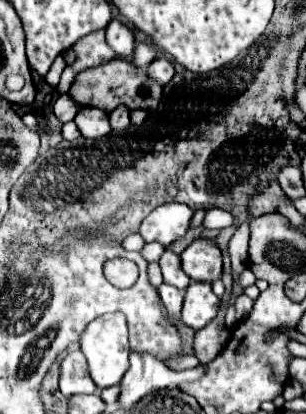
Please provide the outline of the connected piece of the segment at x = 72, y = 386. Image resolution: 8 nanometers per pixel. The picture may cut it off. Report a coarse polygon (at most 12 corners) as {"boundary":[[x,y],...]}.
{"boundary":[[75,347],[61,361],[65,397],[95,393],[83,353]]}

